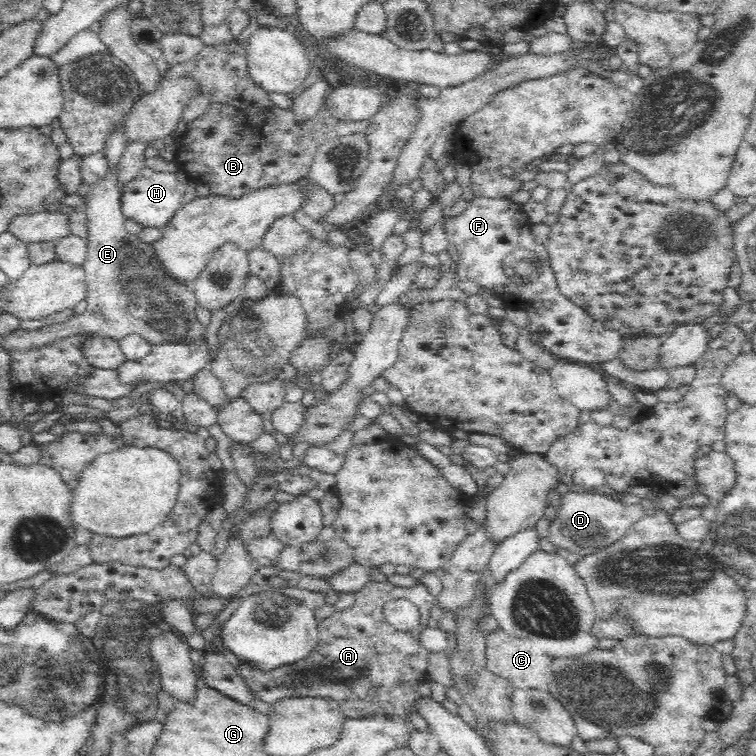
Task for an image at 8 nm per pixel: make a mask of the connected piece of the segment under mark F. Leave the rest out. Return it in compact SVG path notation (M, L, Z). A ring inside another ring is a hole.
M475 195L470 202L468 202L468 206L466 209L458 216L444 216L440 220L440 227L444 229L444 233L446 233L446 237L448 237L448 242L450 245L450 251L454 255L454 257L459 258L457 262L457 269L456 269L456 278L462 280L470 280L475 281L478 286L480 286L481 290L483 290L484 286L492 286L493 290L495 289L495 294L499 296L500 299L504 299L506 305L511 305L515 308L523 309L528 314L529 320L529 327L534 331L538 332L539 336L539 345L543 345L546 349L553 352L555 358L566 360L569 362L578 362L581 364L591 364L597 365L599 363L608 362L608 360L614 360L614 358L618 358L622 349L624 348L624 337L610 329L606 329L606 326L601 322L594 321L584 309L580 306L576 306L574 303L570 302L570 300L566 299L566 297L562 296L560 293L560 289L558 289L558 285L556 285L556 281L554 278L554 271L552 270L549 255L545 250L543 244L538 244L535 240L534 236L531 233L531 226L533 223L528 218L528 215L523 211L522 205L514 203L510 198L494 198L493 196L482 196ZM514 287L522 288L521 297L516 297L512 295L509 290L513 289Z

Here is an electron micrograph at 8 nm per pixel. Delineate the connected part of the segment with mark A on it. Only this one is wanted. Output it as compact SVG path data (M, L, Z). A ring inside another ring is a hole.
M388 581L367 583L355 593L355 602L350 608L335 611L319 622L318 644L306 658L272 670L255 669L242 662L234 669L246 683L254 701L273 704L287 698L330 698L339 704L347 718L407 720L408 714L419 712L418 682L426 678L430 654L430 650L421 643L421 634L427 629L426 618L436 600L426 584L400 588ZM399 598L410 600L420 611L421 620L412 630L398 630L385 619L386 603Z

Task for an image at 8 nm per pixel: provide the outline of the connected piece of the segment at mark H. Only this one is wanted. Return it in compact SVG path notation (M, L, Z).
M142 166L134 178L121 187L121 211L126 220L134 220L143 227L165 227L182 206L184 178L179 173L159 172Z

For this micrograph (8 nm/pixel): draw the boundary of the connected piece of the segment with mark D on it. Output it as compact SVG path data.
M591 490L587 493L569 492L562 497L557 517L551 522L549 540L570 552L592 554L621 539L636 522L645 518L644 511L640 503L624 503L619 496L608 497Z

